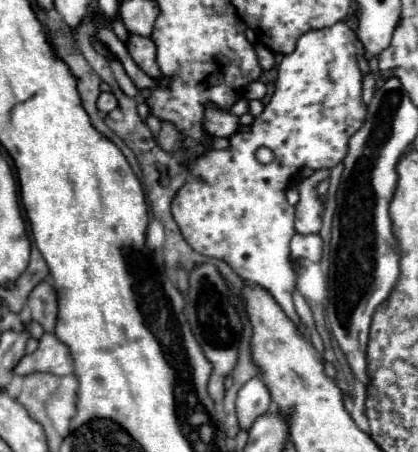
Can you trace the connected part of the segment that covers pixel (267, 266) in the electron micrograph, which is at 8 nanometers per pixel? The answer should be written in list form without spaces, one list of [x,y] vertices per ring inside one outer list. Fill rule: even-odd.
[[[343,21],[307,31],[299,37],[293,53],[285,55],[279,63],[279,75],[275,81],[275,93],[265,105],[263,113],[253,119],[247,131],[237,131],[229,137],[229,147],[221,151],[205,151],[189,163],[189,179],[177,191],[171,211],[189,245],[207,257],[223,259],[245,283],[265,289],[285,315],[297,323],[293,307],[295,273],[289,261],[289,241],[295,235],[293,213],[295,209],[285,199],[285,189],[291,175],[301,168],[333,169],[343,161],[349,137],[363,125],[367,105],[361,99],[361,71],[355,59],[357,35]],[[259,147],[267,147],[275,153],[273,163],[263,165],[255,153]]]

